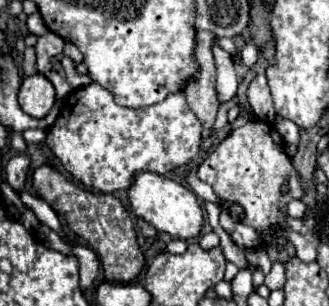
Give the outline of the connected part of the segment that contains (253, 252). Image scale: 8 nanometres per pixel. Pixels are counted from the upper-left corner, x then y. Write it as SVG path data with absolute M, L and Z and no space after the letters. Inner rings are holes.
M250 248L250 250L246 250L246 260L250 262L250 266L258 266L264 274L268 274L270 268L272 268L272 262L270 262L270 258L268 258L264 248Z

